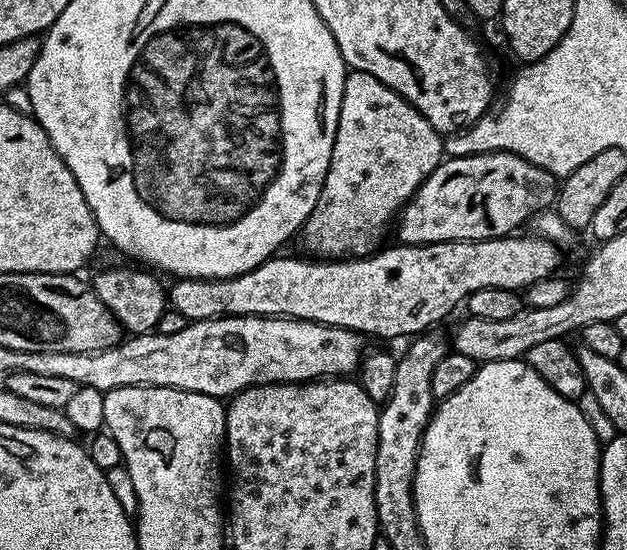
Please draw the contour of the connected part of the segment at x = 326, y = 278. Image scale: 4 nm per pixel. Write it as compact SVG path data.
M509 235L485 241L447 241L429 245L396 243L393 249L381 248L369 256L351 259L309 259L307 256L304 258L273 255L258 267L254 267L254 271L246 271L237 277L206 279L184 275L171 282L173 285L167 290L166 301L190 323L234 315L289 317L330 327L346 327L369 338L411 339L436 327L443 317L451 315L452 308L459 301L460 304L467 302L469 295L474 291L482 291L482 287L522 291L530 283L553 276L559 270L556 268L560 265L561 246L544 237L520 236Z

